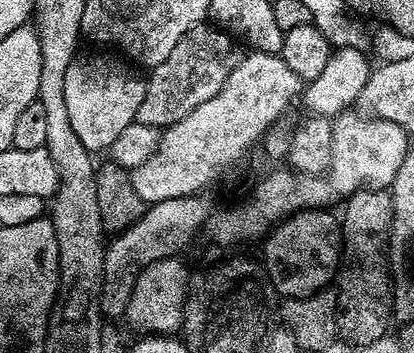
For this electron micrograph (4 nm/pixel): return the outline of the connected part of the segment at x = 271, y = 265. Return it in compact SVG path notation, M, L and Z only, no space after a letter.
M326 208L300 209L278 222L266 234L266 241L262 260L276 294L307 297L332 284L341 261L341 225L336 214L334 217Z

